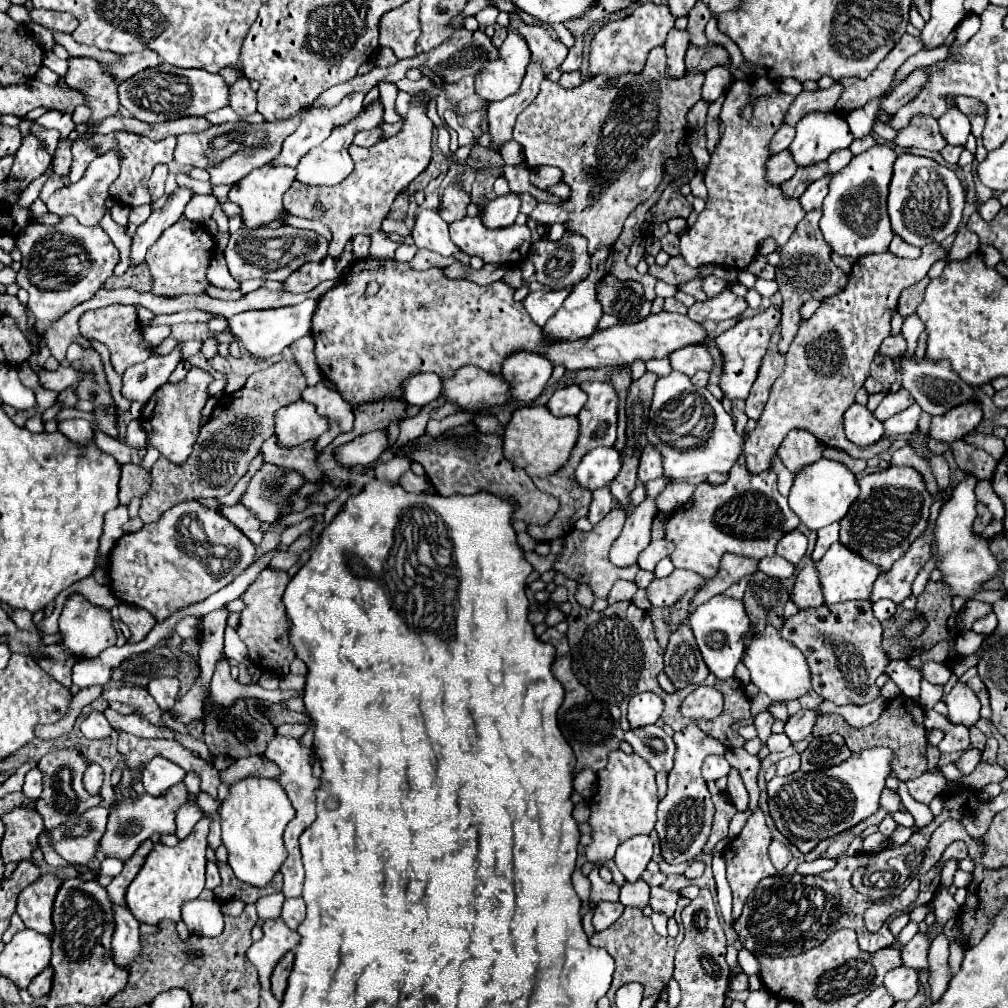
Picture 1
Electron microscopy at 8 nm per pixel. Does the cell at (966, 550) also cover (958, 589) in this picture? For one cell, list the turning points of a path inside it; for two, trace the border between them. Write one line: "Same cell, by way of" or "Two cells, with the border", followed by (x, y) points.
Same cell, by way of (966, 571)

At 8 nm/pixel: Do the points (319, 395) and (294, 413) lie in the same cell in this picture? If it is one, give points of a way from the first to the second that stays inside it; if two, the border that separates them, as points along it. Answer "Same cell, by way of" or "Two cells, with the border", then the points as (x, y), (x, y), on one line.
Two cells, with the border (301, 399), (313, 403), (316, 406), (317, 412), (330, 422), (330, 428), (322, 436), (319, 436), (319, 439), (316, 439), (316, 441)

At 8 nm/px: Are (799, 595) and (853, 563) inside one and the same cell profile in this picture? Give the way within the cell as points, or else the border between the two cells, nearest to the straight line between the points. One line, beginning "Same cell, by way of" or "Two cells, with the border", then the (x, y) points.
Two cells, with the border (816, 563), (815, 570), (818, 571), (819, 584), (822, 585), (823, 605)

